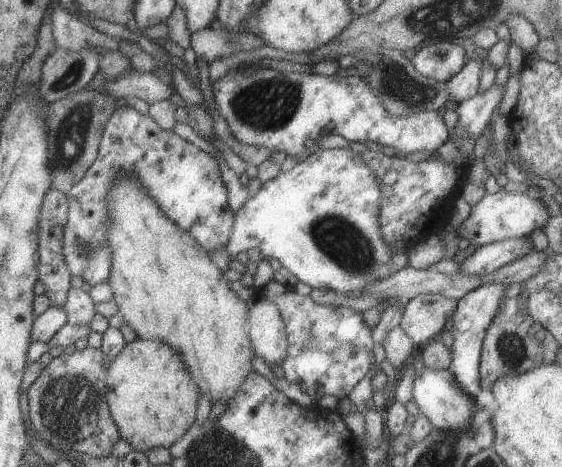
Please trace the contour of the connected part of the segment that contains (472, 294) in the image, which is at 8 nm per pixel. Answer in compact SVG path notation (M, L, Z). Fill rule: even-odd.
M487 284L470 291L457 301L452 315L452 346L449 348L450 364L449 370L453 376L455 385L462 394L475 399L481 389L479 381L479 356L485 330L492 322L500 301L503 298L506 286Z

